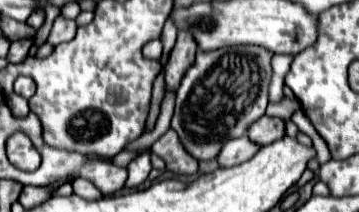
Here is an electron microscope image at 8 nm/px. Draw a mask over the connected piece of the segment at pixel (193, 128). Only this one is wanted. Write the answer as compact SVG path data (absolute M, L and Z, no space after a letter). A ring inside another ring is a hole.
M226 47L218 51L198 51L194 65L186 71L178 91L176 91L176 107L172 117L172 129L178 133L186 151L198 161L210 161L218 157L218 151L232 137L246 135L250 123L260 119L268 105L268 85L272 77L272 51L264 47Z

